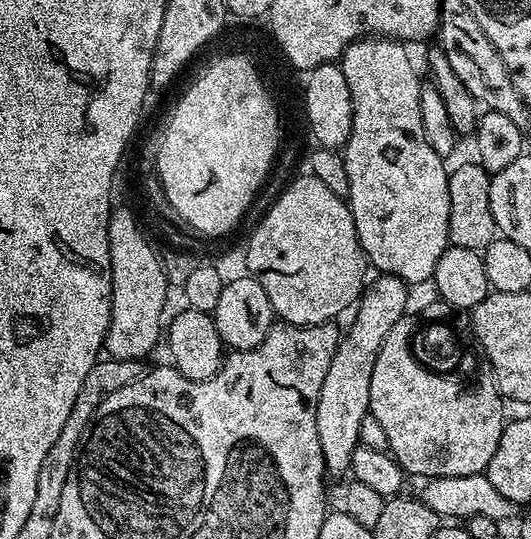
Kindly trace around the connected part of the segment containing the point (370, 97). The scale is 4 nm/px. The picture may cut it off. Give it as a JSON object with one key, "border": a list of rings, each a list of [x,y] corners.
{"border":[[[361,38],[353,42],[349,48],[344,49],[342,67],[346,74],[346,82],[350,86],[350,98],[352,99],[352,125],[350,126],[350,138],[344,143],[342,155],[346,162],[346,178],[350,178],[350,190],[346,197],[348,209],[352,211],[354,226],[358,234],[358,242],[362,246],[364,255],[368,257],[368,263],[377,273],[386,276],[396,276],[409,286],[415,286],[425,280],[431,281],[434,270],[438,266],[438,258],[450,247],[448,242],[448,223],[450,222],[450,190],[448,189],[449,169],[444,168],[445,157],[434,154],[430,142],[426,142],[426,133],[422,130],[422,113],[418,110],[418,90],[421,77],[416,77],[416,68],[408,57],[408,52],[403,43],[387,38]]]}

